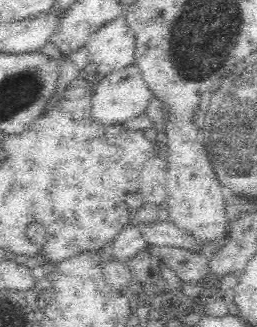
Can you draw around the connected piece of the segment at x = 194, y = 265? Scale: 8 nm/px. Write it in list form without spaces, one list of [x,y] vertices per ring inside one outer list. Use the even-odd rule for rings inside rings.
[[[151,245],[147,247],[145,255],[149,256],[152,260],[163,262],[169,270],[173,270],[181,280],[199,280],[205,276],[207,272],[207,256],[193,255],[191,251],[187,251],[184,247],[174,245],[174,248],[159,248],[159,246]]]

